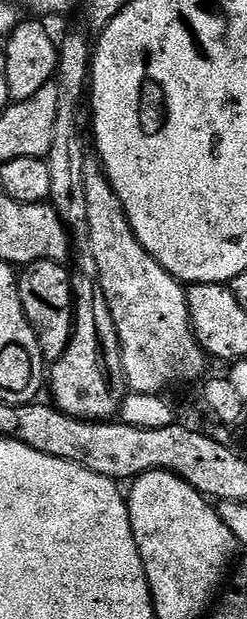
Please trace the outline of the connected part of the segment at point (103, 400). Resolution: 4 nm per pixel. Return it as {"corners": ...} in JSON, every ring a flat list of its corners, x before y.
{"corners":[[83,252,83,255,76,260,75,266,73,265,73,273,71,276,71,293,75,295,75,320,73,323,73,329,71,331,71,343,67,351,59,357,57,361,53,363,49,370,49,394,51,394,55,399,53,399,54,405,58,409,62,410,64,414,71,414,74,418,81,418,89,422,106,422,108,420,114,419,116,415,120,413,122,404,125,399,125,379,123,376,123,353,119,347,119,337,117,336,117,328,113,324,113,316,109,312,109,304,105,300,105,292,101,288,99,283,99,269,97,264,93,260,93,256,89,252]]}

